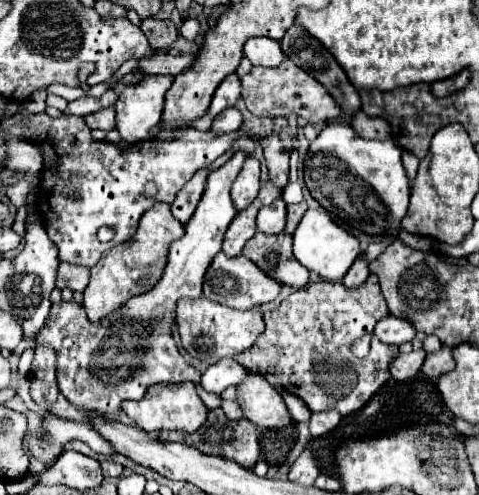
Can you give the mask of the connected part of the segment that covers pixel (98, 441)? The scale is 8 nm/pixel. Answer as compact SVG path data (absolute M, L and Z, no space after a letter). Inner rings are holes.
M60 417L46 419L42 429L30 437L30 453L42 461L52 461L62 453L62 445L70 439L80 439L88 443L90 449L96 453L104 453L104 455L116 453L114 445L108 439L104 441L104 437L100 437L100 433L96 433L92 427L82 423L72 423Z

